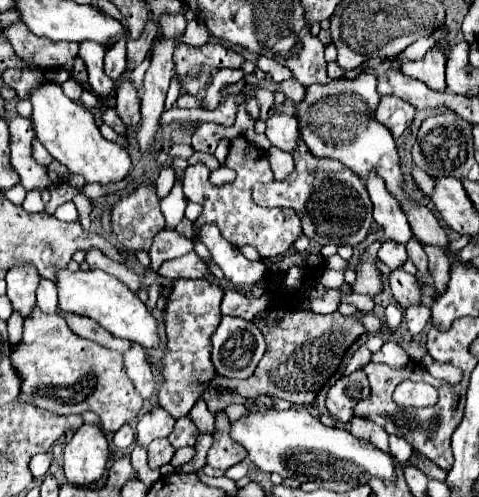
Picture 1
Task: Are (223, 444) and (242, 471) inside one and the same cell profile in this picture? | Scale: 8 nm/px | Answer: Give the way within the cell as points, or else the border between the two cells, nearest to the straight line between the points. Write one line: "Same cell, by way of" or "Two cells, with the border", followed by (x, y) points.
Two cells, with the border (225, 472), (232, 466), (245, 460)

